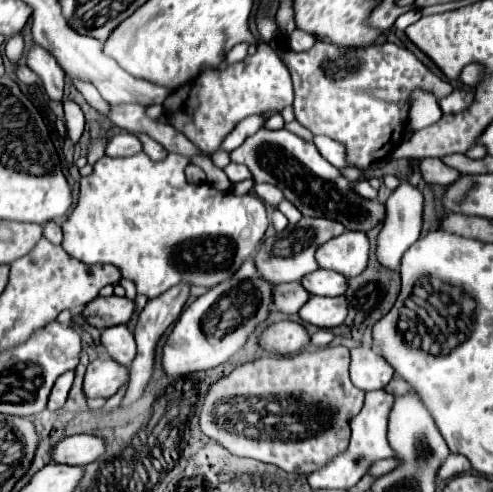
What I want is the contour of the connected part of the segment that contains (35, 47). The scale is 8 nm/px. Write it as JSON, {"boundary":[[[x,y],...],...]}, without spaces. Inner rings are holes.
{"boundary":[[[31,44],[31,48],[25,54],[27,66],[41,78],[43,88],[51,100],[61,102],[63,98],[63,84],[65,84],[65,72],[57,58],[45,50],[39,44]]]}

